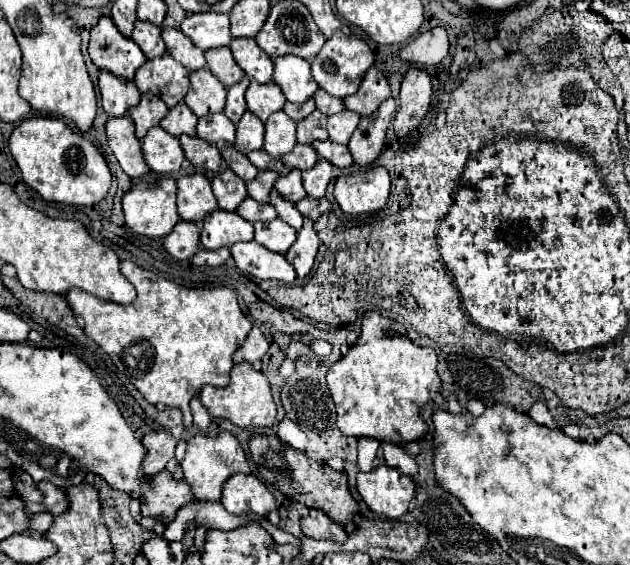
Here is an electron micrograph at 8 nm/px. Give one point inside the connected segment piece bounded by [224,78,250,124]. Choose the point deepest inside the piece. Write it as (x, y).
(235, 104)

